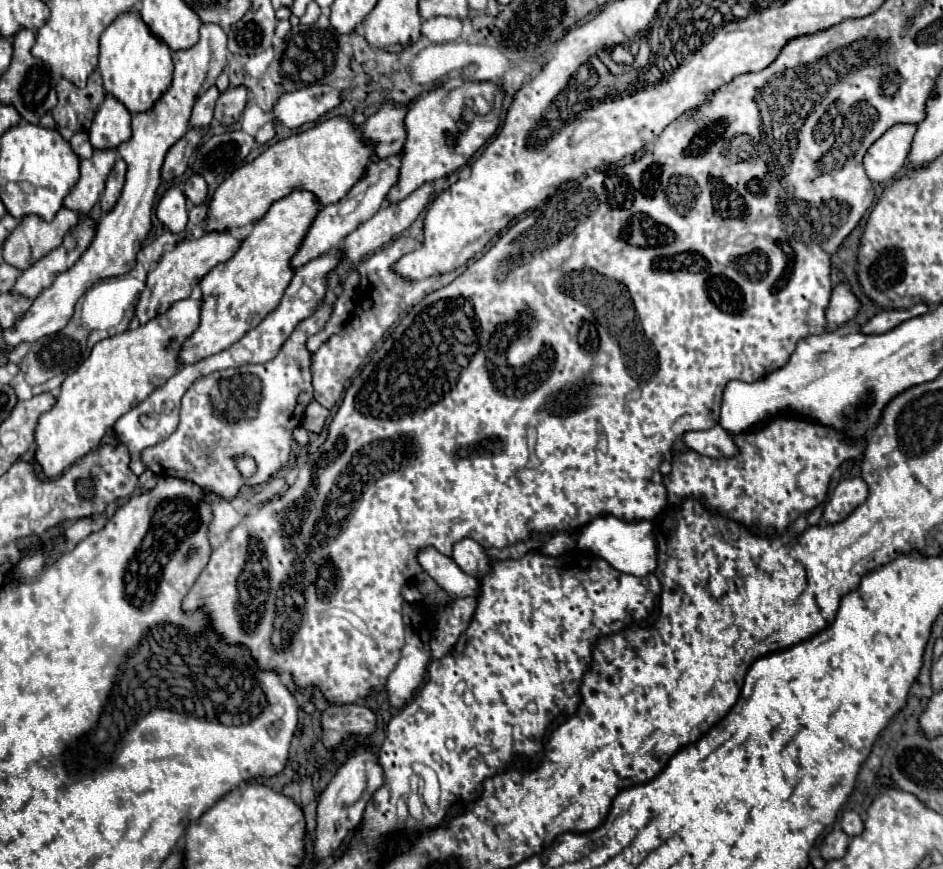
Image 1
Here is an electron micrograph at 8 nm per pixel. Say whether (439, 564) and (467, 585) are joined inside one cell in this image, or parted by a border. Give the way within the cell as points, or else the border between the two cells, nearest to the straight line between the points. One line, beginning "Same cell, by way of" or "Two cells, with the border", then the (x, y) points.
Same cell, by way of (452, 575)

